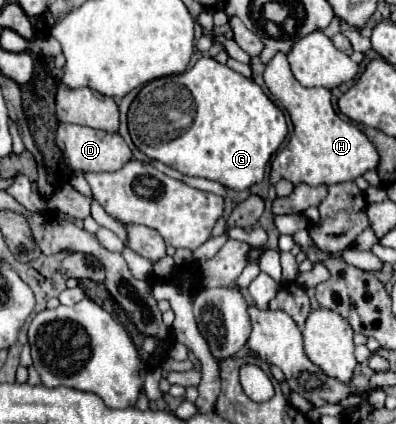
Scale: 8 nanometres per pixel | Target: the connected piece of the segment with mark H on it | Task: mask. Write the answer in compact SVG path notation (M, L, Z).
M284 52L266 64L264 82L274 98L288 110L294 124L294 134L290 136L286 148L272 160L270 182L276 184L280 178L296 184L308 186L332 186L346 180L356 180L368 170L376 170L380 158L376 156L374 144L364 136L360 128L342 120L332 108L332 92L328 88L304 88L292 74Z

